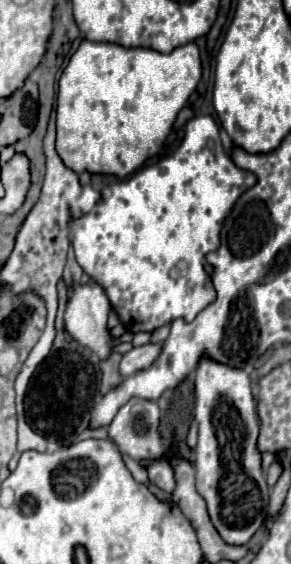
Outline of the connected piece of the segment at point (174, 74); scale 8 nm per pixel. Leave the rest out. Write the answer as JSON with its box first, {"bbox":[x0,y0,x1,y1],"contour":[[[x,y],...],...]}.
{"bbox":[56,40,202,178],"contour":[[[84,40],[70,58],[58,82],[56,152],[62,162],[78,174],[88,170],[90,174],[114,174],[124,178],[136,172],[160,150],[178,112],[196,90],[200,76],[202,62],[194,42],[176,48],[172,54],[160,54],[152,48],[122,48],[120,44]]]}

